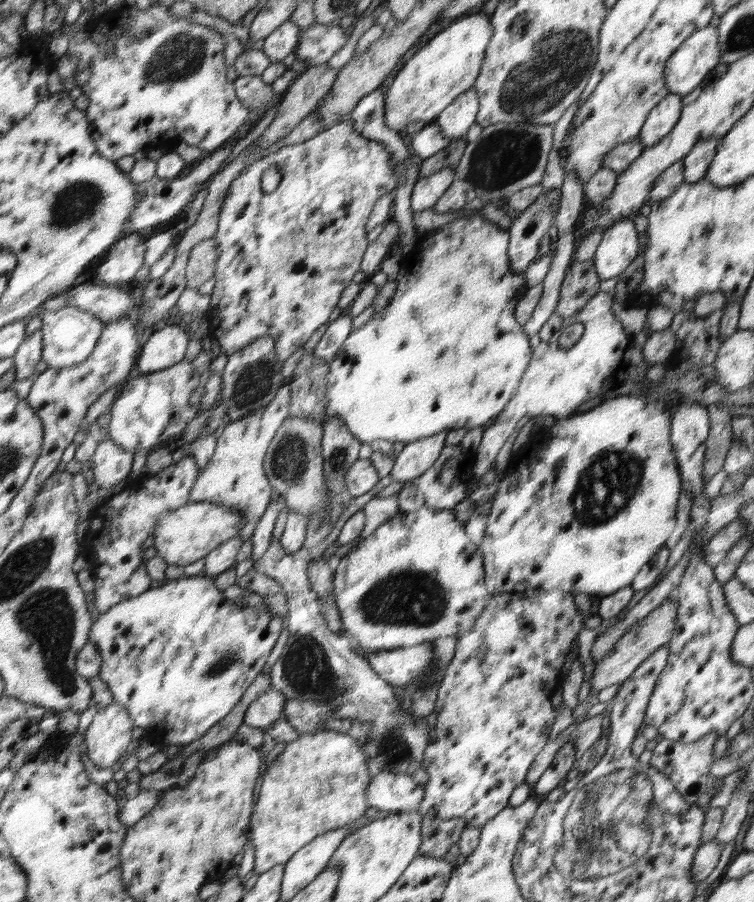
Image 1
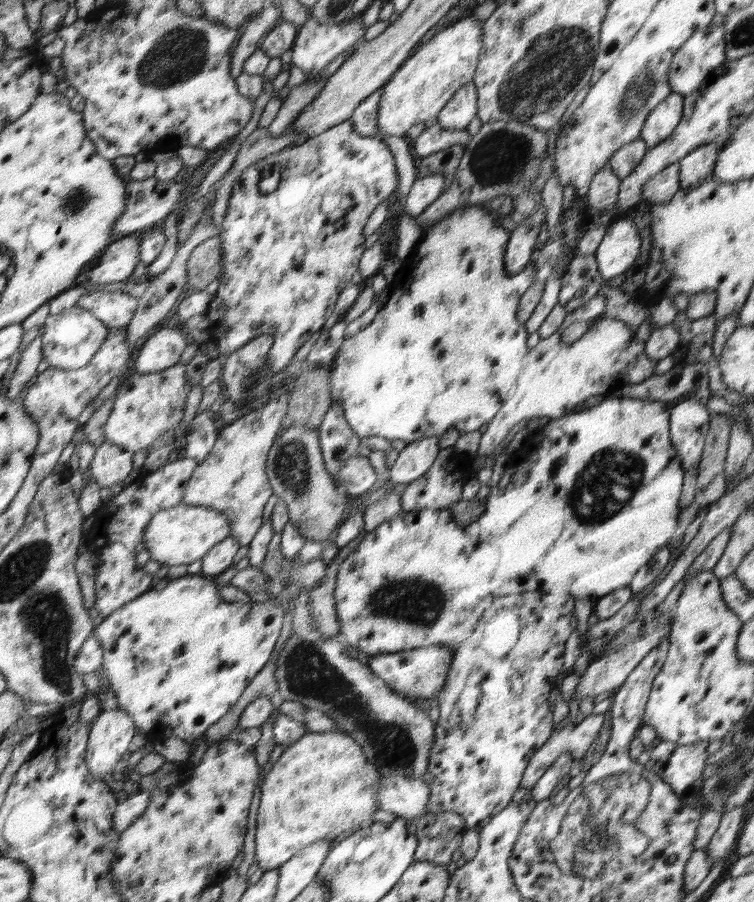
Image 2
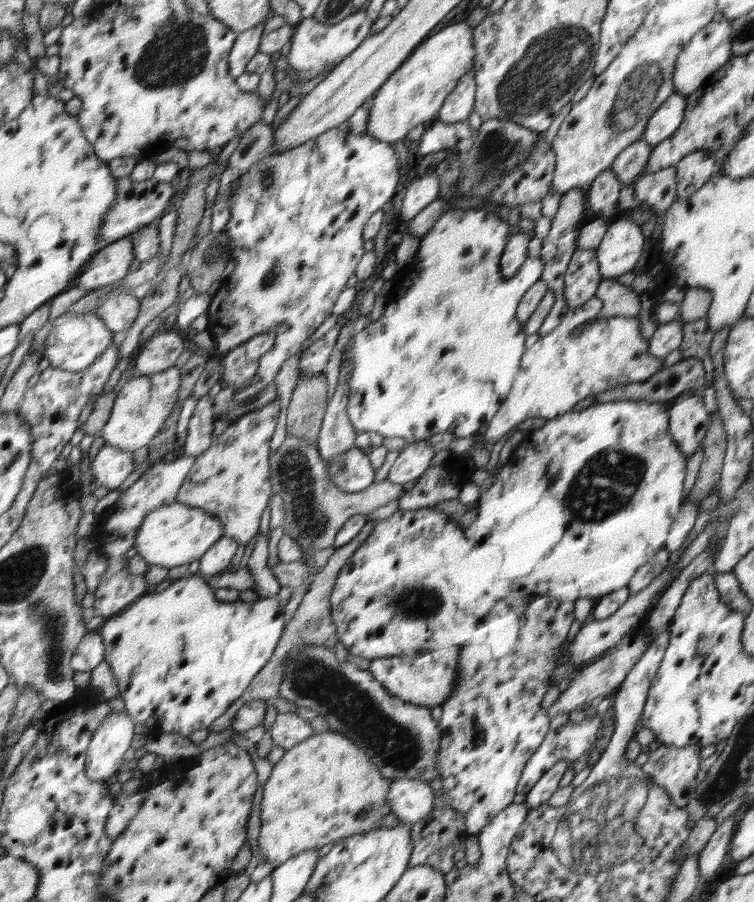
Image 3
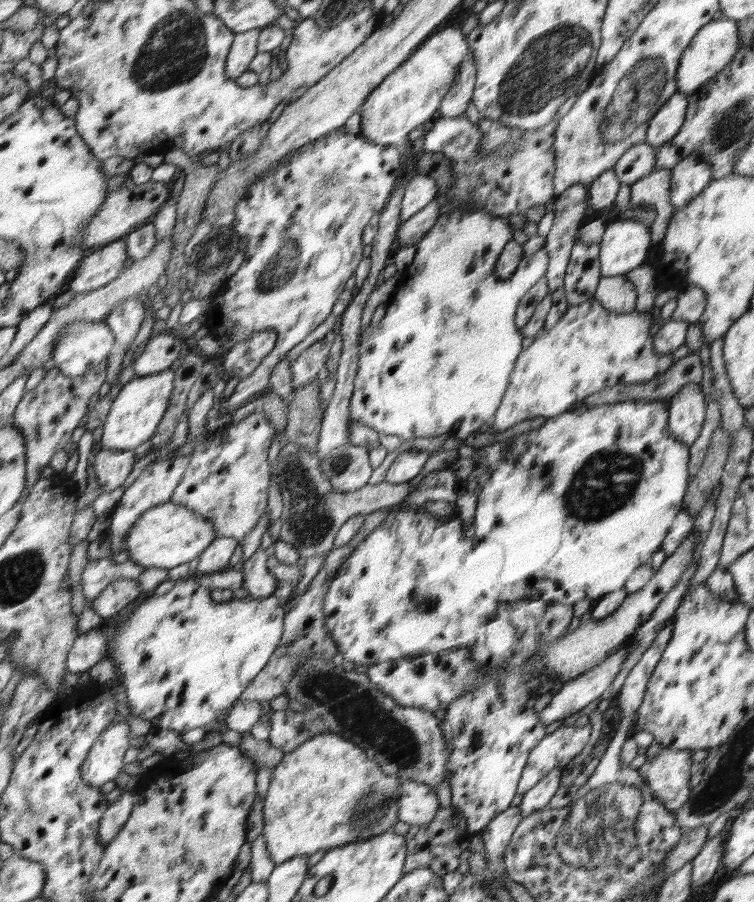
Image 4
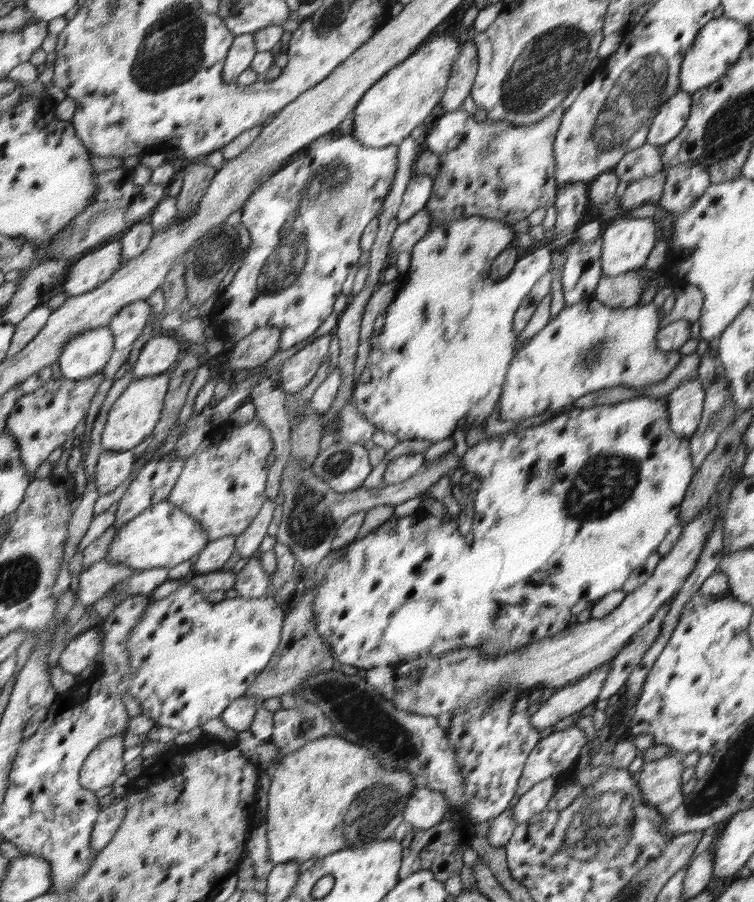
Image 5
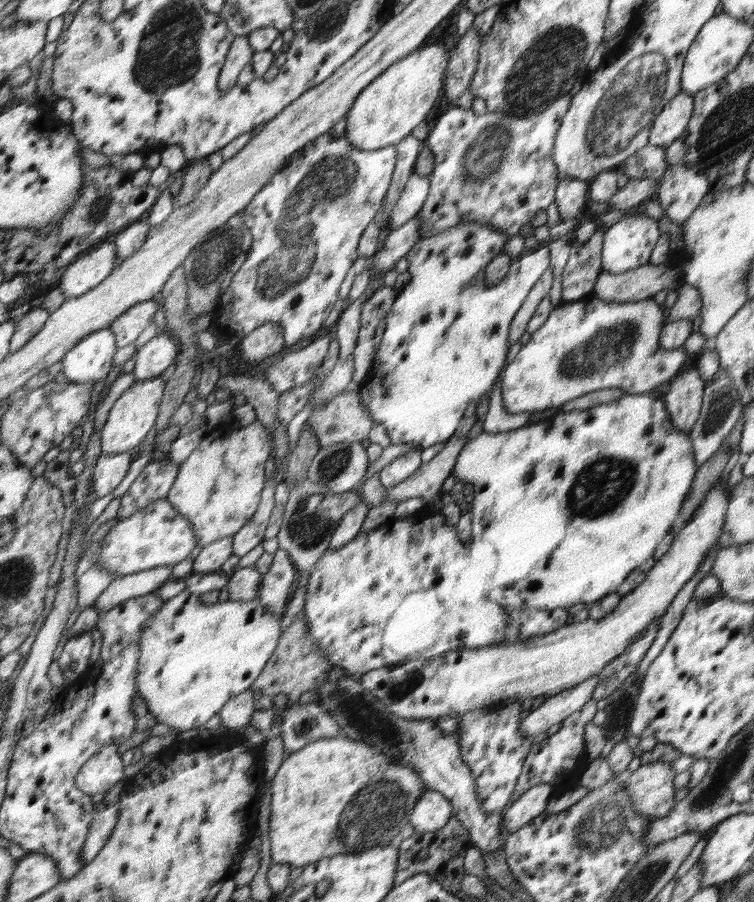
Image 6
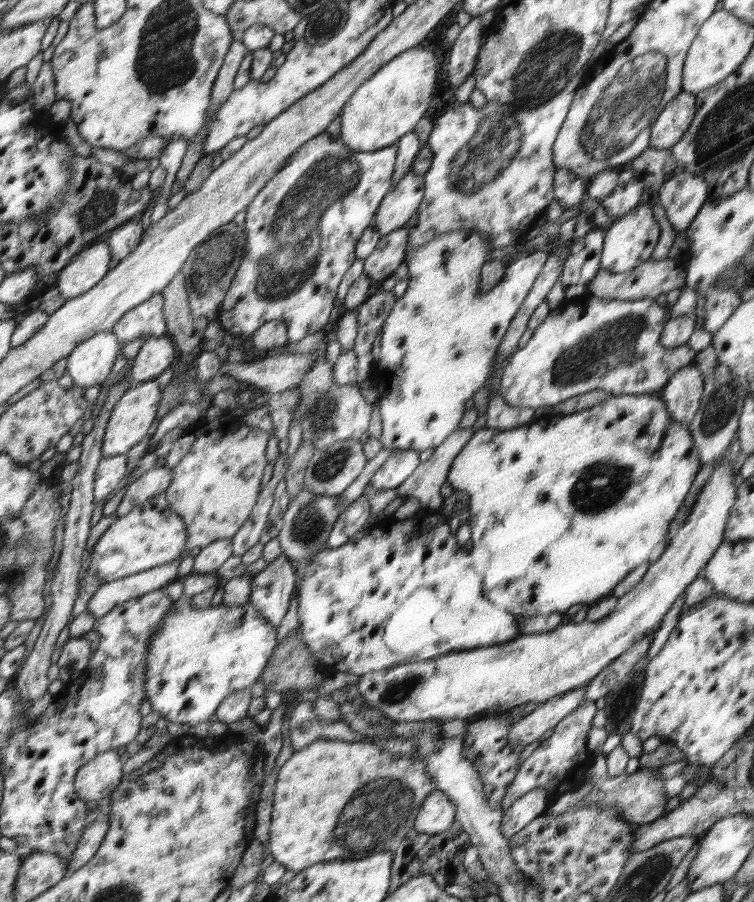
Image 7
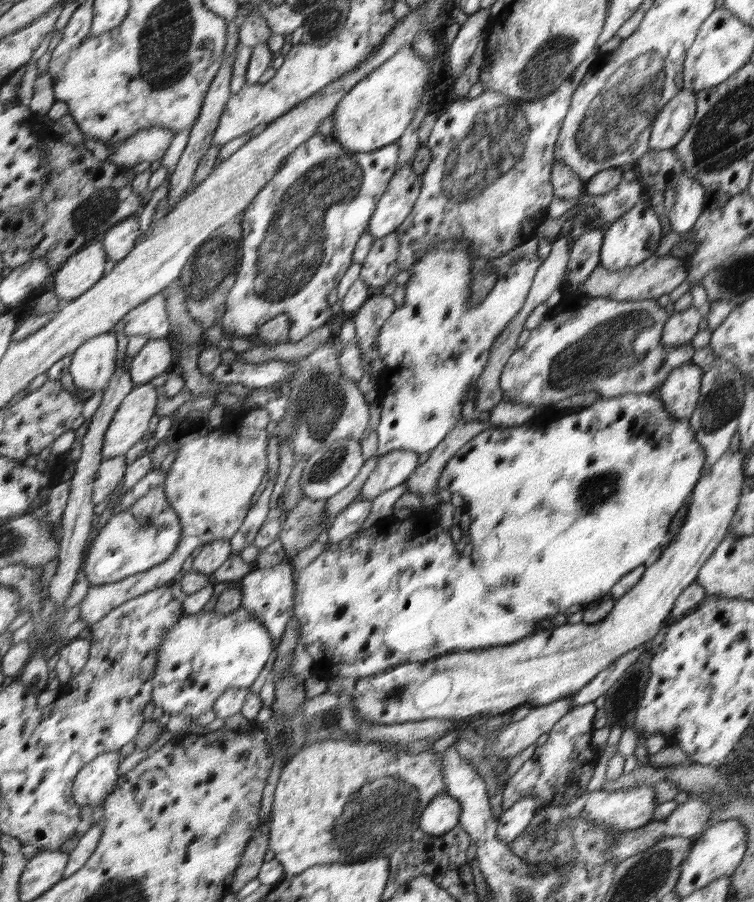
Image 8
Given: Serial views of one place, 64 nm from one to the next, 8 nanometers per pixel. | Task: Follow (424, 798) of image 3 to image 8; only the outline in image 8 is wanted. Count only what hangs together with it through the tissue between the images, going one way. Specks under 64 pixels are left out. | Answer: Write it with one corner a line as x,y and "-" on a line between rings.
445,793
436,796
418,815
418,828
428,834
442,835
459,824
462,810
458,802

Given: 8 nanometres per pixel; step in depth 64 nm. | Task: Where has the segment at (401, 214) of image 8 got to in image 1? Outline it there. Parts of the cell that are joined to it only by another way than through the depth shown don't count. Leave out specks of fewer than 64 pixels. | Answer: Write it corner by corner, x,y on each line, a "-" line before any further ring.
444,168
431,176
417,180
411,193
411,210
413,213
430,209
449,190
456,178
455,169

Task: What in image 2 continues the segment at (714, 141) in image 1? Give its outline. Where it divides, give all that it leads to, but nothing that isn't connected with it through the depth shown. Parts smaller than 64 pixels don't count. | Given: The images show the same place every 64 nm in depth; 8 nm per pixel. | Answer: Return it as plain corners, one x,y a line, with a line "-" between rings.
714,143
696,147
680,160
680,190
693,190
711,176
718,156

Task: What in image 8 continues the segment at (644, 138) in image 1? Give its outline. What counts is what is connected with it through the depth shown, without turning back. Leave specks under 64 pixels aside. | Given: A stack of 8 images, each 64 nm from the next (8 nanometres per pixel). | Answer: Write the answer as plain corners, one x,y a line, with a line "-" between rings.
683,88
673,96
650,124
651,150
663,151
678,146
694,120
696,109
697,96
694,91

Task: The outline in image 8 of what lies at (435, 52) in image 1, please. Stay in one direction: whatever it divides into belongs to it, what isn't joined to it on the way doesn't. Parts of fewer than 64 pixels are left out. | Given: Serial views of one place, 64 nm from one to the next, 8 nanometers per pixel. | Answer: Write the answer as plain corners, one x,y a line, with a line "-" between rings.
411,44
402,46
373,70
356,87
340,100
334,117
333,138
354,152
370,152
396,143
402,132
412,122
416,110
422,106
422,96
430,80
428,60
412,49

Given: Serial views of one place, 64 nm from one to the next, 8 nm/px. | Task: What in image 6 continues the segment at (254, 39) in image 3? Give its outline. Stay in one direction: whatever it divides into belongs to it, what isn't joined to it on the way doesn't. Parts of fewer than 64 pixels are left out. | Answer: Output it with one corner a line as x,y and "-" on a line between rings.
238,36
233,44
230,55
227,58
227,63
224,65
222,76
220,78
220,89
232,89
238,85
240,80
240,72
242,68
251,62
254,54
254,49
250,47
248,37

